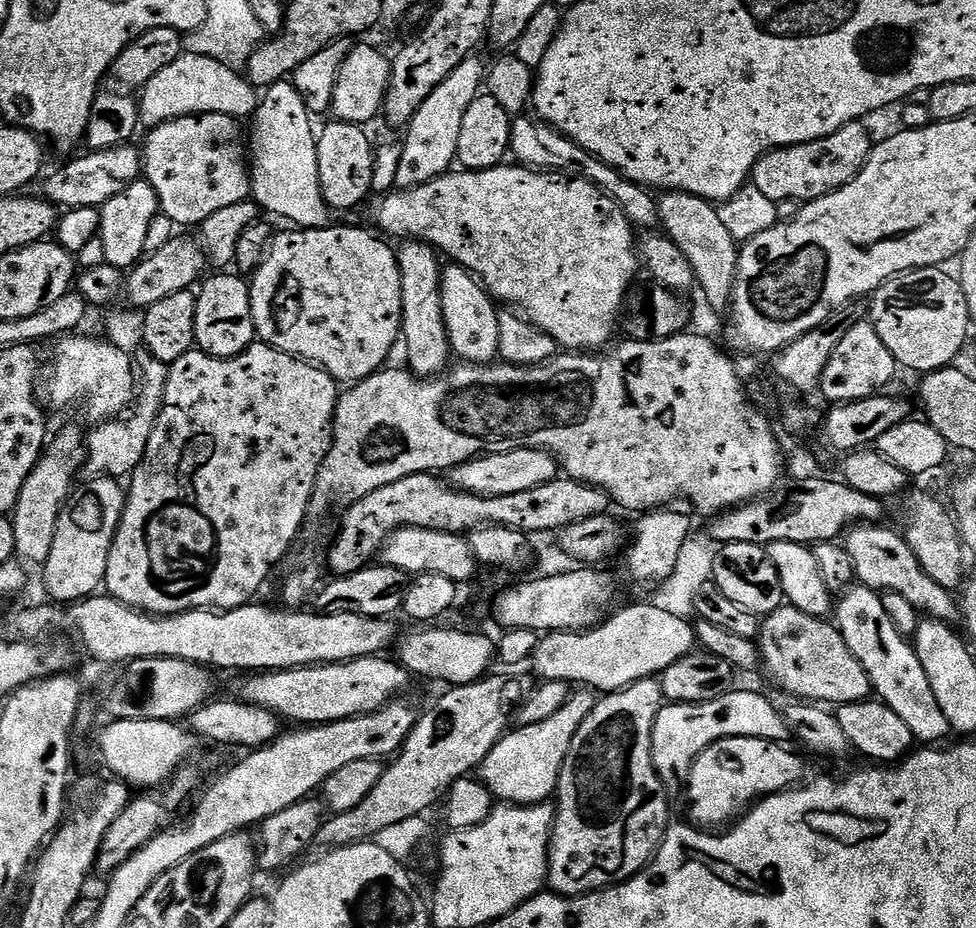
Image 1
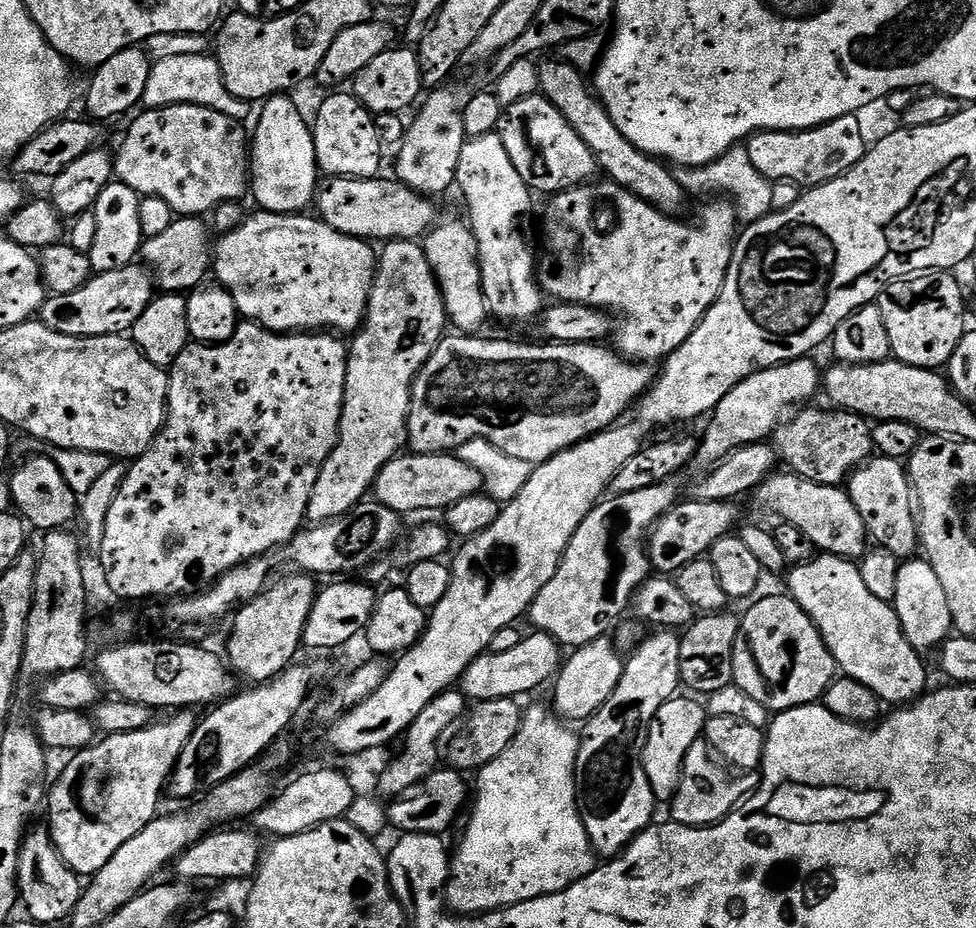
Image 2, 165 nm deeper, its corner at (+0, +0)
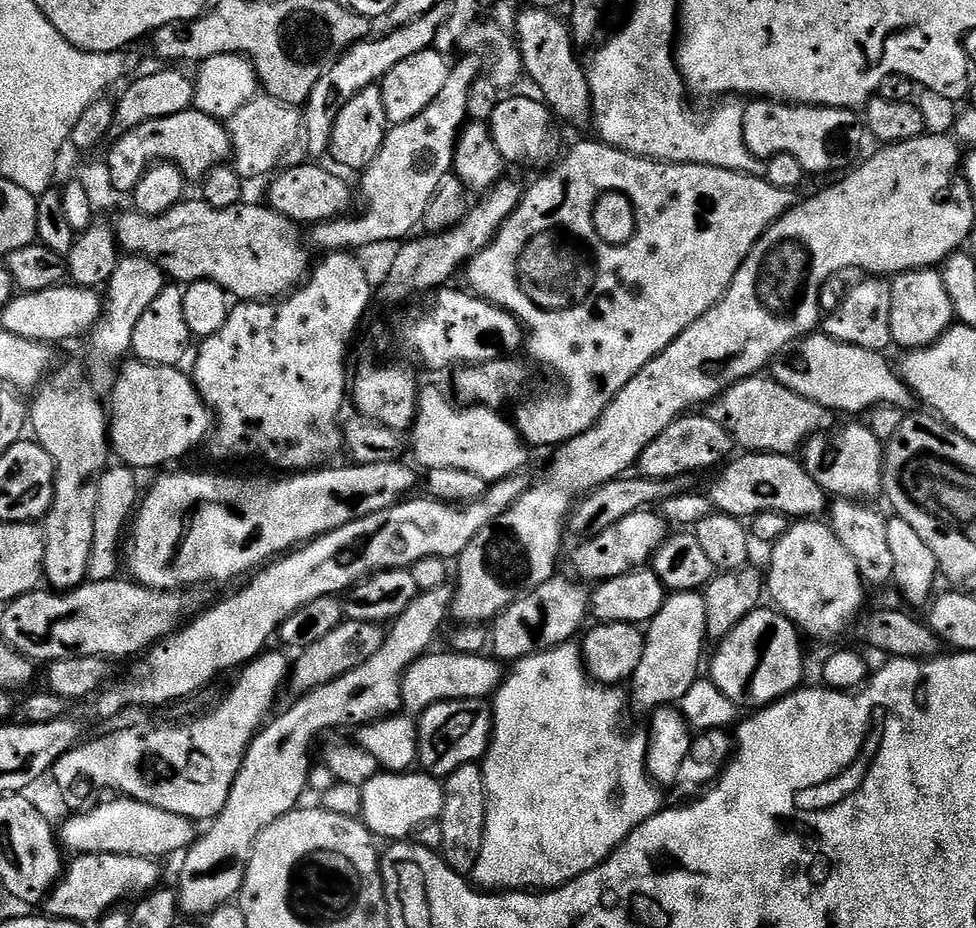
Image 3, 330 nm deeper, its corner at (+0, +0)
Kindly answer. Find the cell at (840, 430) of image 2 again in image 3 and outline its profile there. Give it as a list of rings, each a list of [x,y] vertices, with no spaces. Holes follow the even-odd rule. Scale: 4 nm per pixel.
[[[757,374],[739,380],[734,386],[726,389],[722,396],[716,397],[707,405],[706,414],[711,420],[718,422],[718,426],[727,428],[733,441],[739,447],[741,444],[744,447],[741,449],[748,454],[773,452],[779,456],[790,456],[799,453],[811,436],[823,433],[825,431],[823,428],[833,427],[833,413],[829,409],[823,408],[818,402],[810,402],[810,398],[802,398],[802,394],[790,390],[768,374]]]

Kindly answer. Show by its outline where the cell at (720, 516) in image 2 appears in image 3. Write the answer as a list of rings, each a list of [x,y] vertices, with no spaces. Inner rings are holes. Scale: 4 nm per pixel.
[[[645,510],[643,512],[635,512],[634,514],[626,514],[626,518],[614,522],[614,526],[606,526],[606,530],[602,530],[596,536],[589,536],[572,552],[568,564],[572,567],[571,575],[580,582],[603,582],[610,578],[622,578],[622,574],[630,574],[637,570],[643,569],[645,565],[652,559],[652,555],[663,546],[665,540],[670,535],[670,525],[663,515],[656,510]]]

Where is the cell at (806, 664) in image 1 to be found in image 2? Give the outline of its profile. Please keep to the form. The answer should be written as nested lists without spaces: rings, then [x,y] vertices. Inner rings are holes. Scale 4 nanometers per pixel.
[[[787,594],[768,596],[765,600],[757,599],[748,613],[743,613],[740,621],[740,633],[734,646],[734,682],[750,698],[762,702],[769,713],[785,712],[798,706],[815,704],[824,695],[824,691],[837,679],[836,660],[830,654],[822,634],[810,622],[806,610],[798,606],[798,602]]]

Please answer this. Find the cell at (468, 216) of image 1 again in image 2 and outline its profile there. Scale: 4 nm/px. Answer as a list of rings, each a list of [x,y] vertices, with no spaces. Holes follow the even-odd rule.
[[[349,176],[329,179],[328,185],[319,189],[314,201],[319,219],[342,234],[369,242],[419,241],[437,223],[436,208],[432,205],[435,203],[395,178],[384,179],[355,180]]]

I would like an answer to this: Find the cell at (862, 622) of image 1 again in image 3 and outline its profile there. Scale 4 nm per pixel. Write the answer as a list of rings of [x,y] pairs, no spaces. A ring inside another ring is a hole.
[[[816,518],[797,519],[789,527],[788,533],[778,543],[771,545],[772,565],[766,568],[766,592],[767,595],[772,595],[771,603],[783,612],[805,637],[836,640],[840,636],[840,624],[855,625],[865,611],[866,585],[860,579],[858,566],[854,566],[854,558],[850,558],[846,546],[838,542],[831,526],[820,523],[824,522]]]

